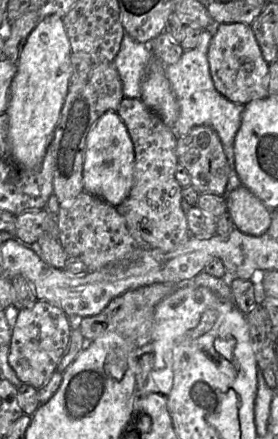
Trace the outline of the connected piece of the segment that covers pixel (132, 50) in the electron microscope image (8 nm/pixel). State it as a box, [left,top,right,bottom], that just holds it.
[114,33,153,98]

